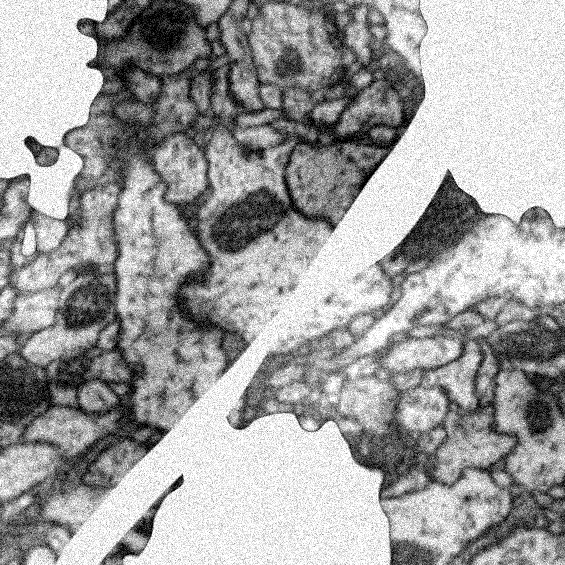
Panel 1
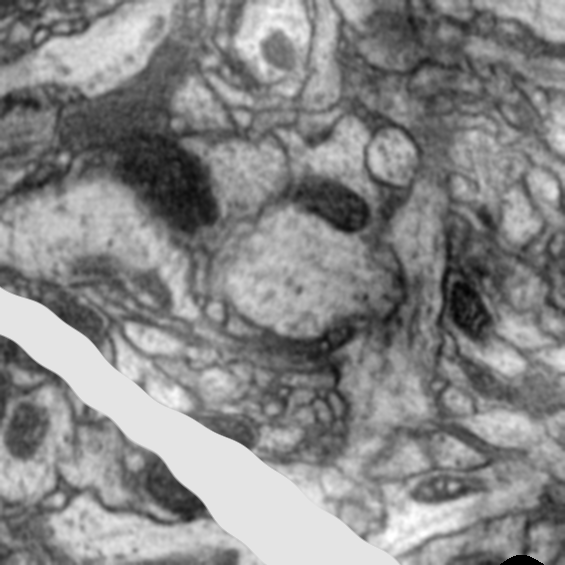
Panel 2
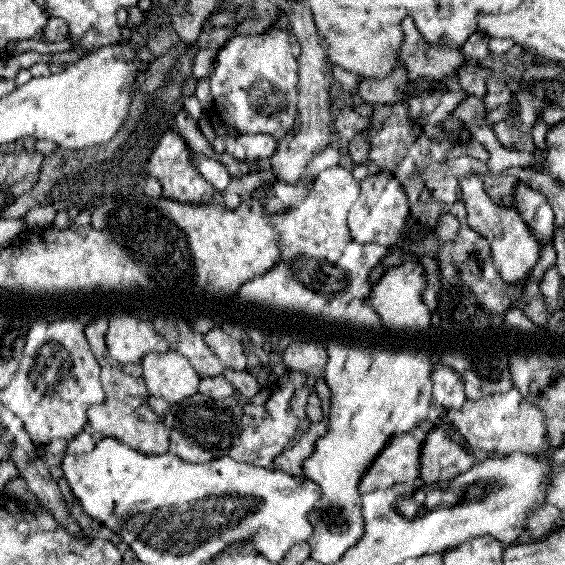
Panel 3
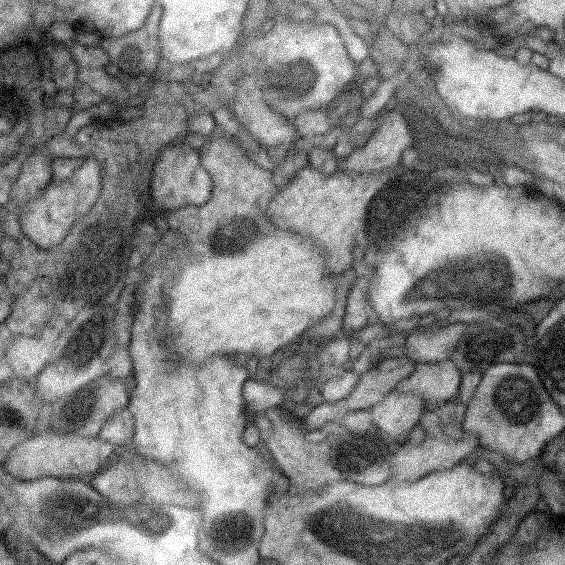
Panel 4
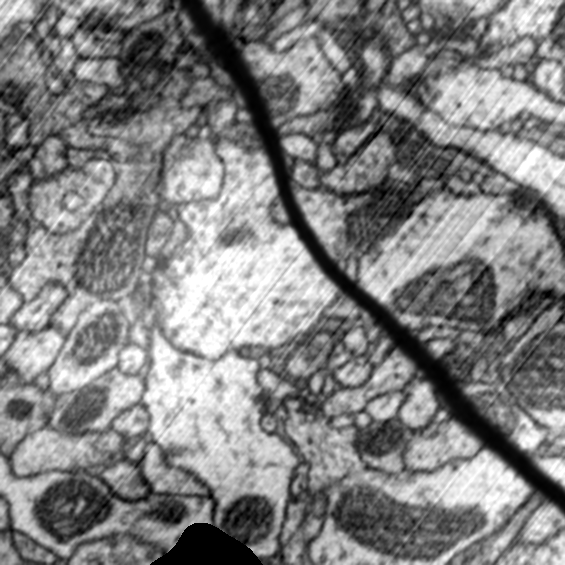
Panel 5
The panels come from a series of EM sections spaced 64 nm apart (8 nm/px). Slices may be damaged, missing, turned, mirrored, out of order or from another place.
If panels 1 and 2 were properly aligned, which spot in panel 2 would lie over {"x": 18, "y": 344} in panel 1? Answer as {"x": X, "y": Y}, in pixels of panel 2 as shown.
{"x": 526, "y": 354}

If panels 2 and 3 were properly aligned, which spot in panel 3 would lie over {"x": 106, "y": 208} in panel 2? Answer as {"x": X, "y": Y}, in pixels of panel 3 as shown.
{"x": 90, "y": 271}

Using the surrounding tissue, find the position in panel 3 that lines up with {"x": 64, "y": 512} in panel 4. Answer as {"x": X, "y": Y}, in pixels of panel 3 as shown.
{"x": 501, "y": 493}

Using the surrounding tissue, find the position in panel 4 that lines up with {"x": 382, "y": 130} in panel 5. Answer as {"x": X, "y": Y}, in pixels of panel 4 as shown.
{"x": 398, "y": 119}

